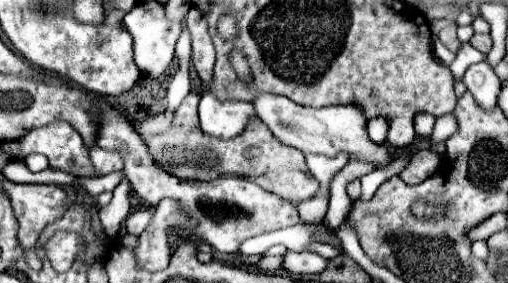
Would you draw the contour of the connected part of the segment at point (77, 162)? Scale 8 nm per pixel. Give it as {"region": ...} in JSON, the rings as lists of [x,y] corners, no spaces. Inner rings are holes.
{"region":[[[53,122],[45,128],[35,128],[27,132],[21,140],[23,156],[31,152],[45,154],[49,168],[69,172],[73,176],[97,176],[91,166],[89,148],[83,144],[83,138],[71,124]]]}

